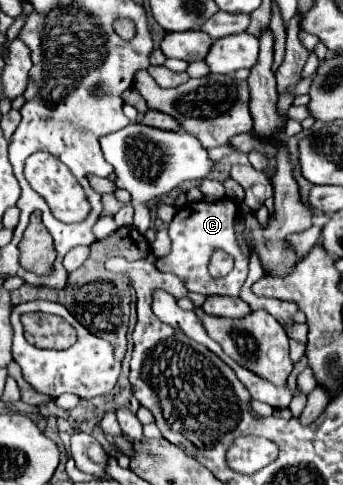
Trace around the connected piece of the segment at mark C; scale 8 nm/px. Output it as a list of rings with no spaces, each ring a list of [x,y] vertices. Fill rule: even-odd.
[[[230,197],[218,199],[218,201],[196,201],[196,203],[186,203],[182,209],[178,209],[178,213],[174,215],[172,223],[168,225],[168,233],[172,239],[172,251],[170,255],[162,257],[156,261],[156,267],[160,271],[168,271],[178,275],[188,291],[196,291],[202,295],[230,295],[230,297],[238,297],[240,287],[244,285],[246,277],[248,277],[248,257],[240,251],[238,239],[236,239],[236,231],[234,231],[234,223],[240,217],[240,209],[238,203]],[[214,249],[224,249],[226,253],[230,253],[234,257],[234,271],[230,271],[226,277],[214,279],[208,273],[208,261]]]

